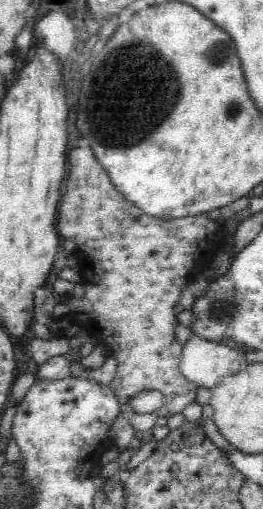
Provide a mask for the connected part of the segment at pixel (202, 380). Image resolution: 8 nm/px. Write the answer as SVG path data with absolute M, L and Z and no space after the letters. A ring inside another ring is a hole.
M193 333L192 337L183 346L181 360L179 363L182 376L198 388L203 387L212 390L222 377L232 376L240 371L244 365L244 357L232 344L220 343L218 340L210 340Z

